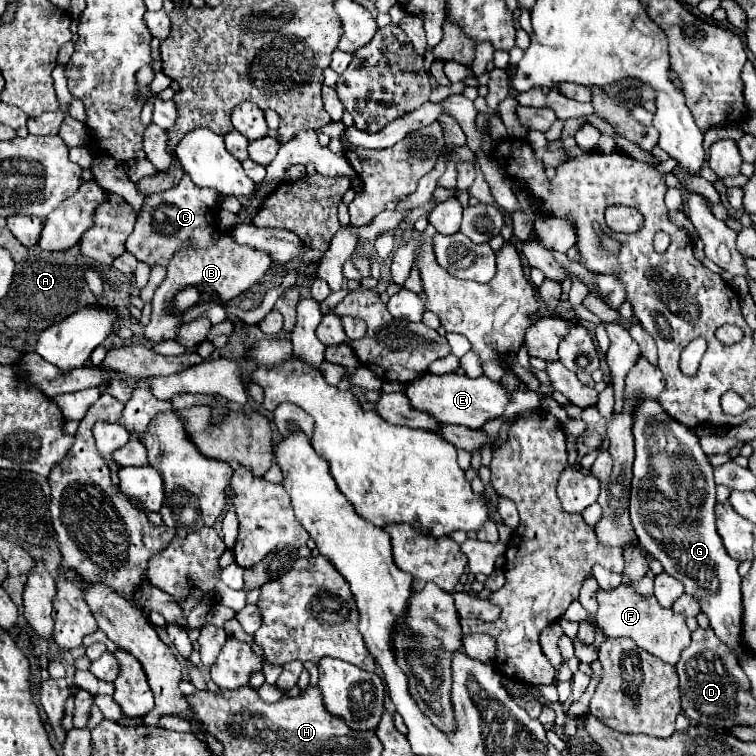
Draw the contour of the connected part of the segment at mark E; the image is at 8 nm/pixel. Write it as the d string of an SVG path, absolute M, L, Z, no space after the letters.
M425 373L421 375L421 379L409 383L405 393L415 409L431 413L439 423L455 423L455 425L465 425L469 429L479 429L487 421L499 419L505 413L507 403L511 401L511 393L499 381L491 381L485 375L471 379L461 373L451 373L441 377Z

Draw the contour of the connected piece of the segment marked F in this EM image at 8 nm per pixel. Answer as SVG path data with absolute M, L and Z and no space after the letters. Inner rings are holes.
M619 585L613 591L597 593L599 611L595 615L597 625L603 629L605 637L627 637L633 639L641 649L653 653L655 657L675 665L681 657L681 651L691 643L691 631L685 625L683 615L675 615L671 609L665 609L657 603L655 595L643 597L627 585Z

